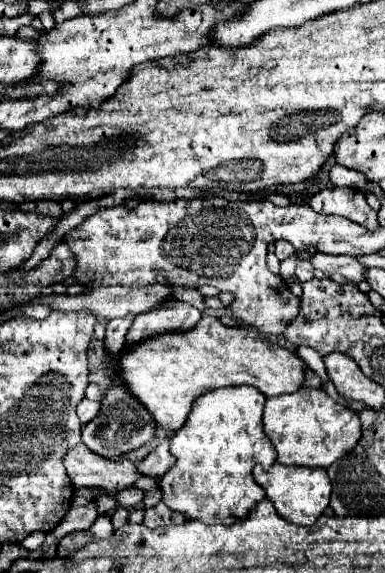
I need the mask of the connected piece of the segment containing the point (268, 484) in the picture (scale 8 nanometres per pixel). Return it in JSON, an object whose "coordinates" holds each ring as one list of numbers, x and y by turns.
{"coordinates":[[275,461,269,469,263,469,261,465,255,465,253,477,257,483,265,489,267,497,277,507,277,513,295,525,313,525,319,515,323,515,325,507,329,505,331,497,331,481,327,477,327,469,311,469,311,467,299,467,299,465,283,465]]}

